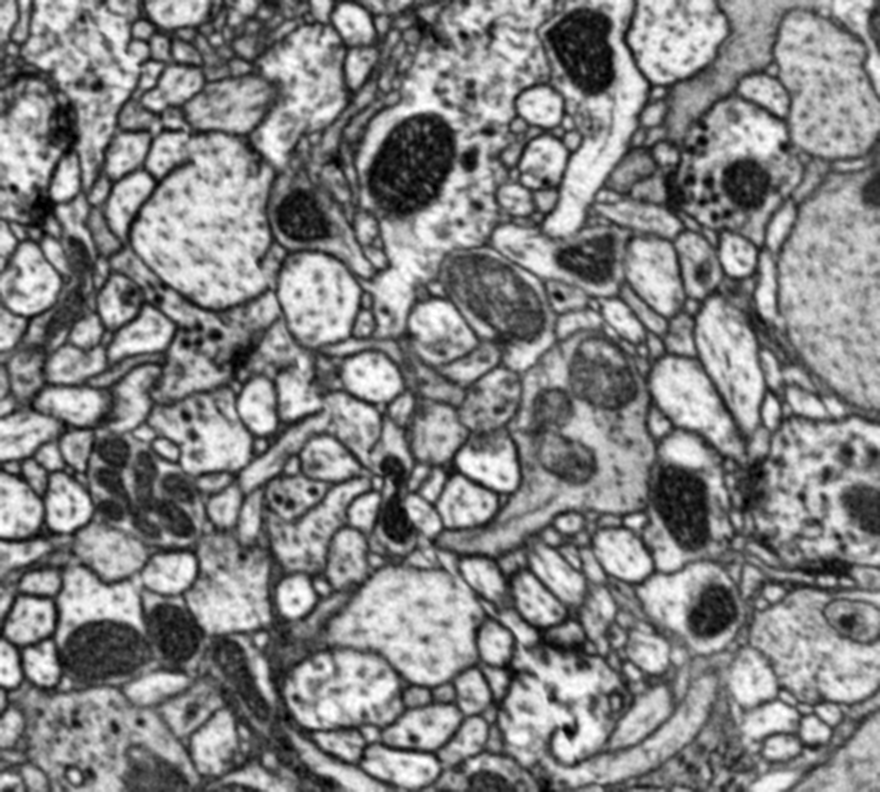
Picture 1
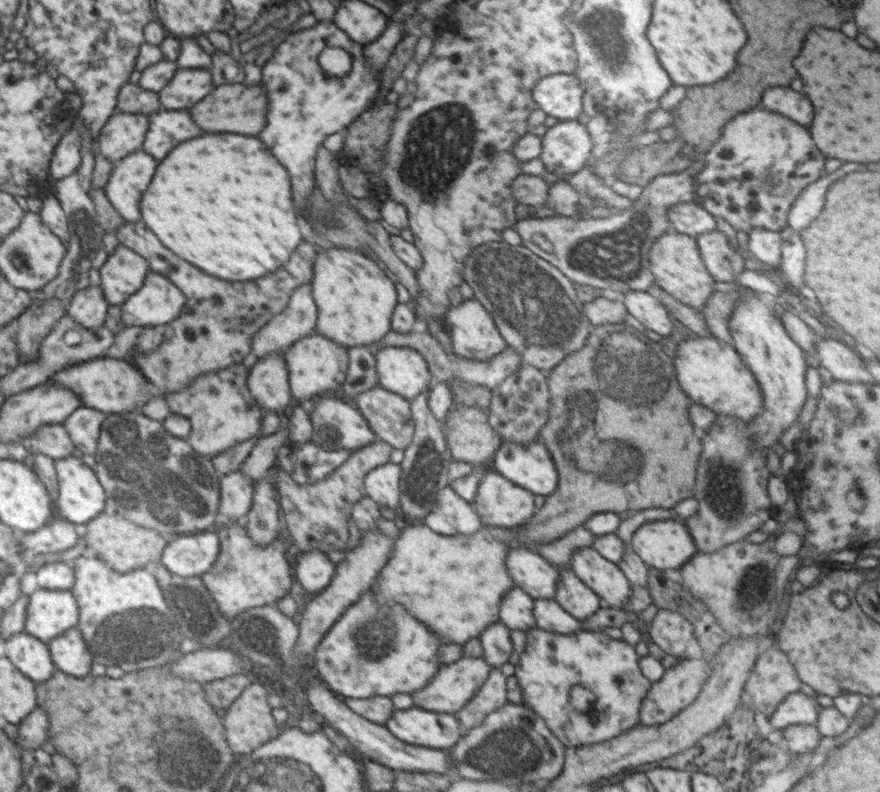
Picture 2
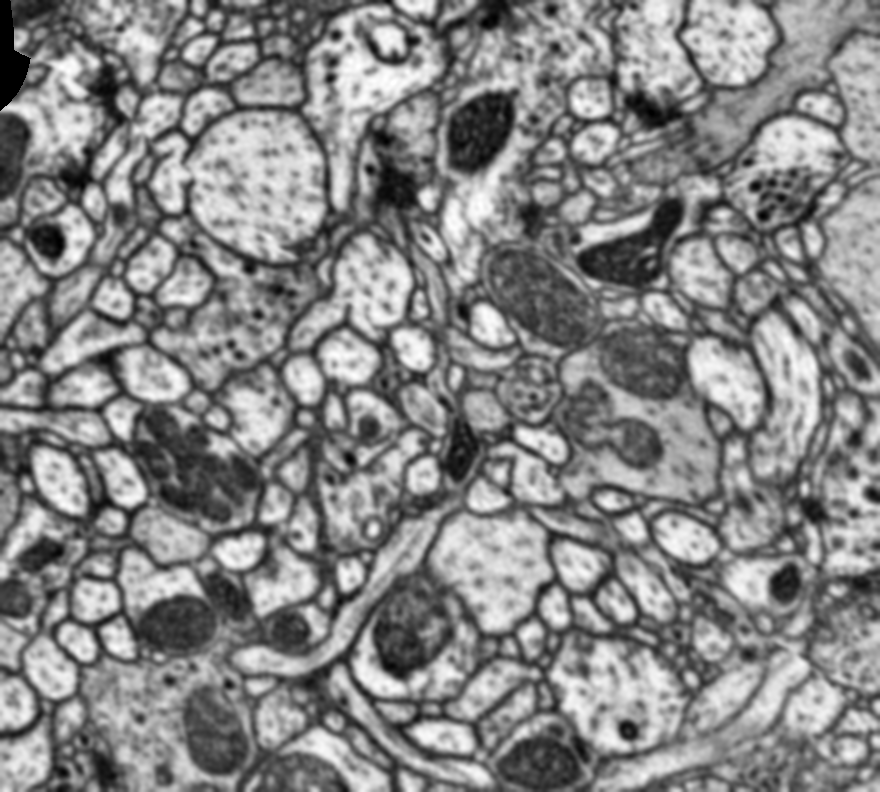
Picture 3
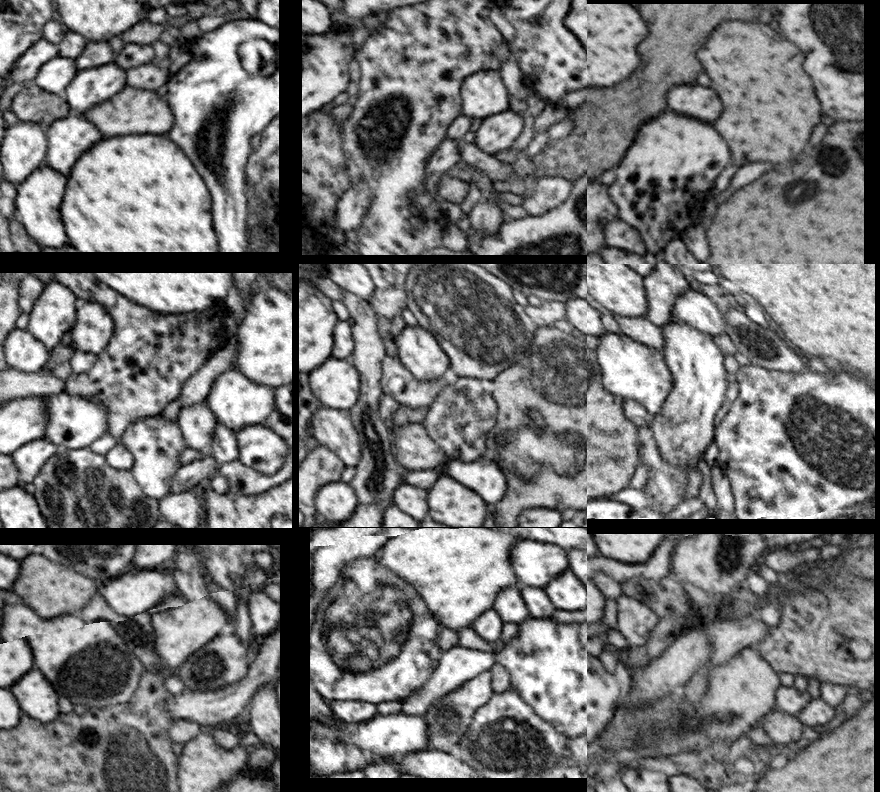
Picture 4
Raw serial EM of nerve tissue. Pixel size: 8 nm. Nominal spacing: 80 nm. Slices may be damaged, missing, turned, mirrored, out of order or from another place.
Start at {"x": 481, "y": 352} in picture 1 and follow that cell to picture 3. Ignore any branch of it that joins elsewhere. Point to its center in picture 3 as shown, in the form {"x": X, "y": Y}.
{"x": 464, "y": 350}

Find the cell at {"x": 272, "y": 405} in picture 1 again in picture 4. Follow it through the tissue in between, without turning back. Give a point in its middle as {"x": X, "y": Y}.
{"x": 197, "y": 424}

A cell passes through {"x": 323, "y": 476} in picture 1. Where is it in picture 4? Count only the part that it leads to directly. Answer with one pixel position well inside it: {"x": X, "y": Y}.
{"x": 262, "y": 449}

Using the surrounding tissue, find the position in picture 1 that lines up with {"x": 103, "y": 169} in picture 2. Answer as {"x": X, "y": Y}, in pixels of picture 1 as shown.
{"x": 100, "y": 196}

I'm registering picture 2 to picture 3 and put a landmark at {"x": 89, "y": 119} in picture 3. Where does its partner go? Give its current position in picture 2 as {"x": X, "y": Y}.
{"x": 32, "y": 133}

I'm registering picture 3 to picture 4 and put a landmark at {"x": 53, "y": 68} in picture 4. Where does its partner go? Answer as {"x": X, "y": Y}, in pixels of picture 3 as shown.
{"x": 194, "y": 43}

